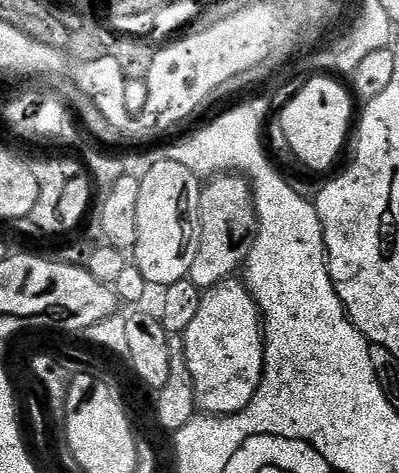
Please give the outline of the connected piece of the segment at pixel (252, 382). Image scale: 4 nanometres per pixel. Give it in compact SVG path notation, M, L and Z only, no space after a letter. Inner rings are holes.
M242 279L223 280L203 292L197 318L182 337L196 405L213 416L245 410L263 377L263 318L259 304Z

